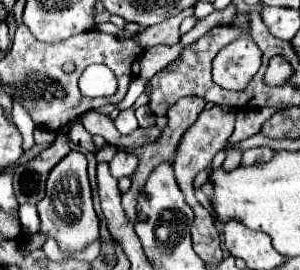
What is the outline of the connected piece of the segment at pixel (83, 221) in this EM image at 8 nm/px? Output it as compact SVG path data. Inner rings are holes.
M71 150L65 160L59 160L47 178L45 198L37 204L41 228L39 234L57 240L63 254L81 252L99 238L99 220L91 202L91 186L87 180L87 158L79 150Z

